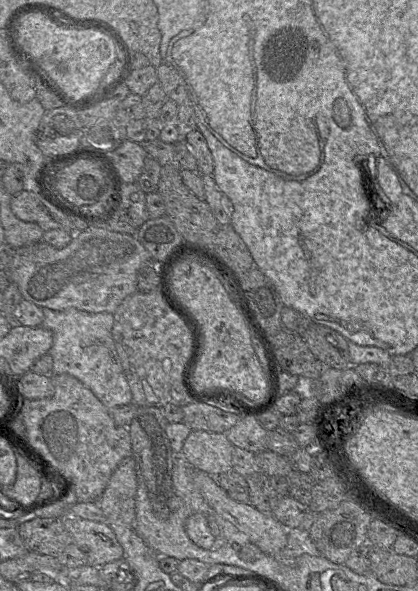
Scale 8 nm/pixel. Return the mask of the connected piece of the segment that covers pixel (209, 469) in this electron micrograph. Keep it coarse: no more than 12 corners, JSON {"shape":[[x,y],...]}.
{"shape":[[192,430],[180,456],[217,477],[232,470],[225,434]]}

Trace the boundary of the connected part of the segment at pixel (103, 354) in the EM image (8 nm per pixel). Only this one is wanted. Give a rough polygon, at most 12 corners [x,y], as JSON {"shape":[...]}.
{"shape":[[41,308],[52,374],[132,403],[111,313]]}

